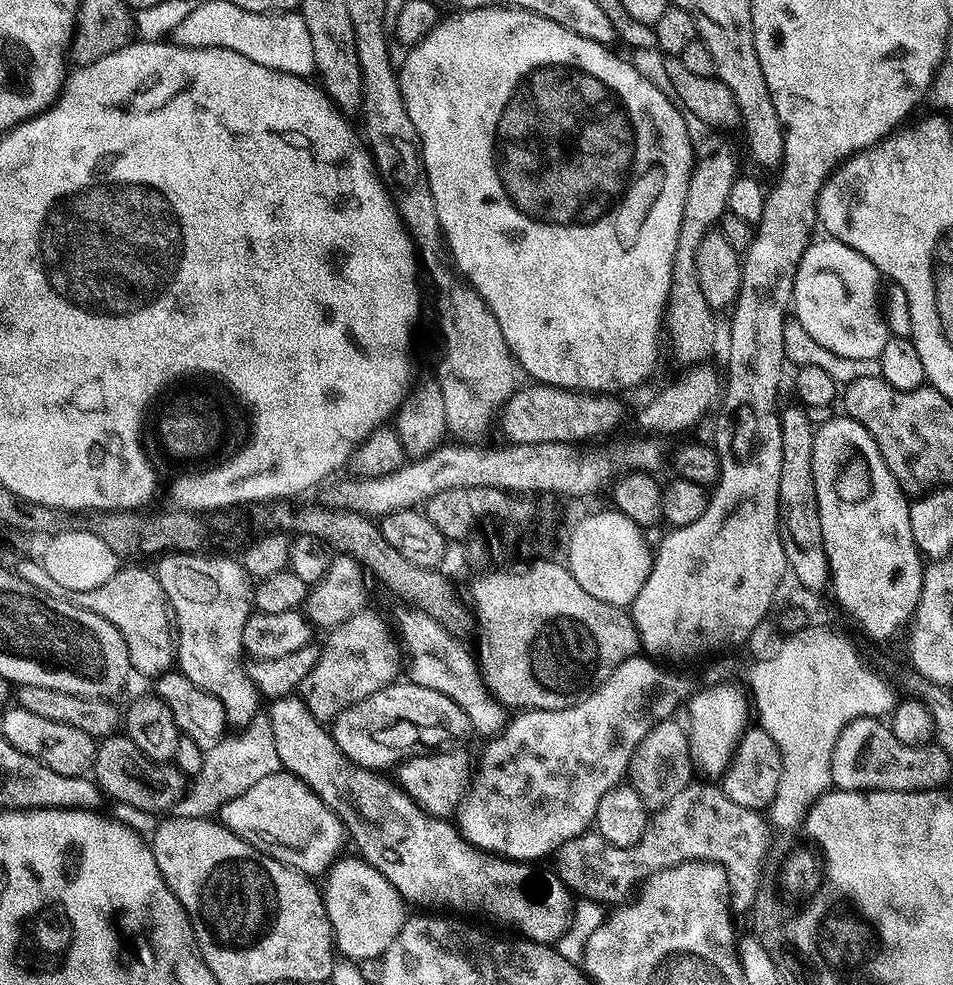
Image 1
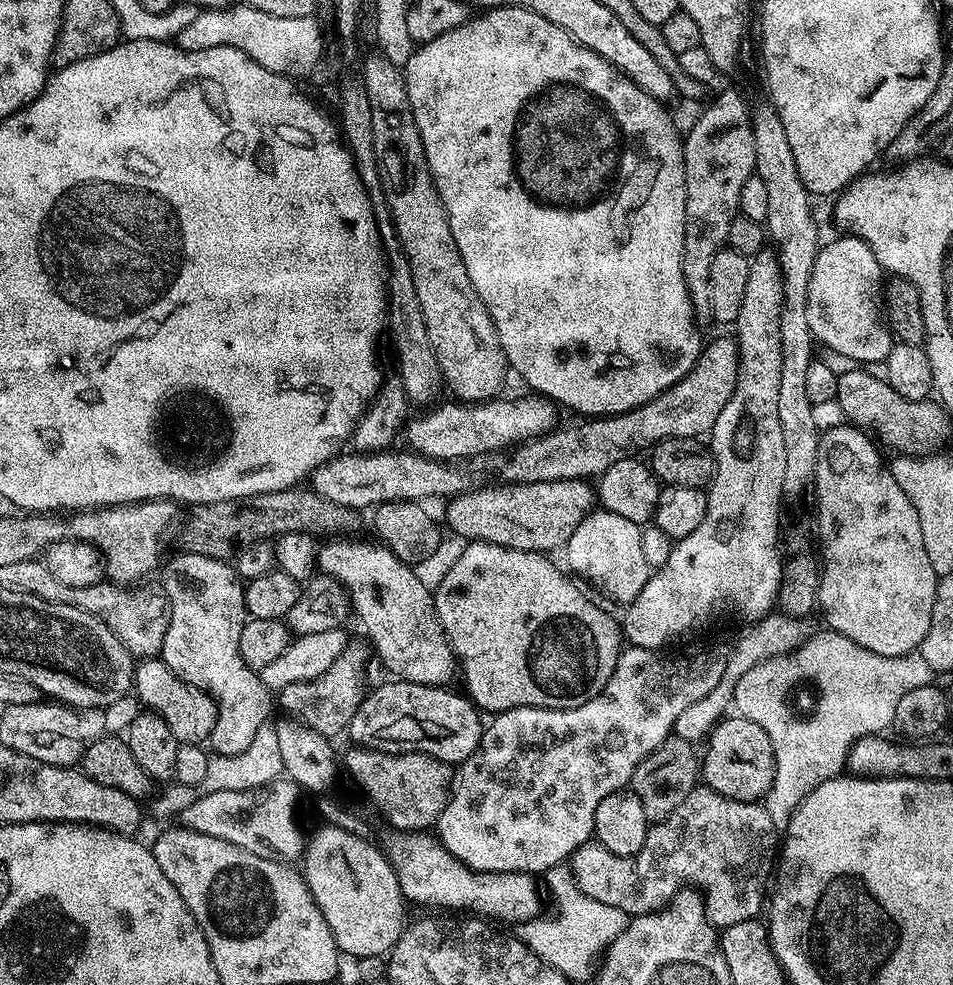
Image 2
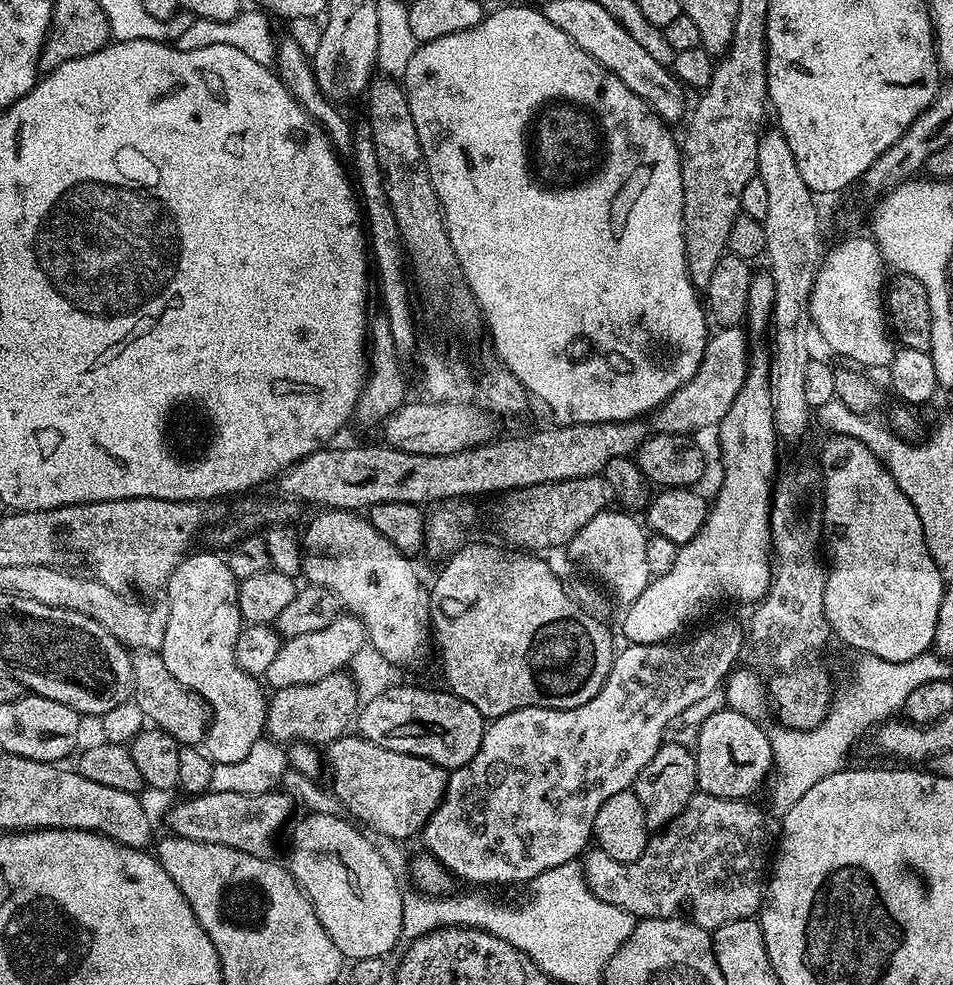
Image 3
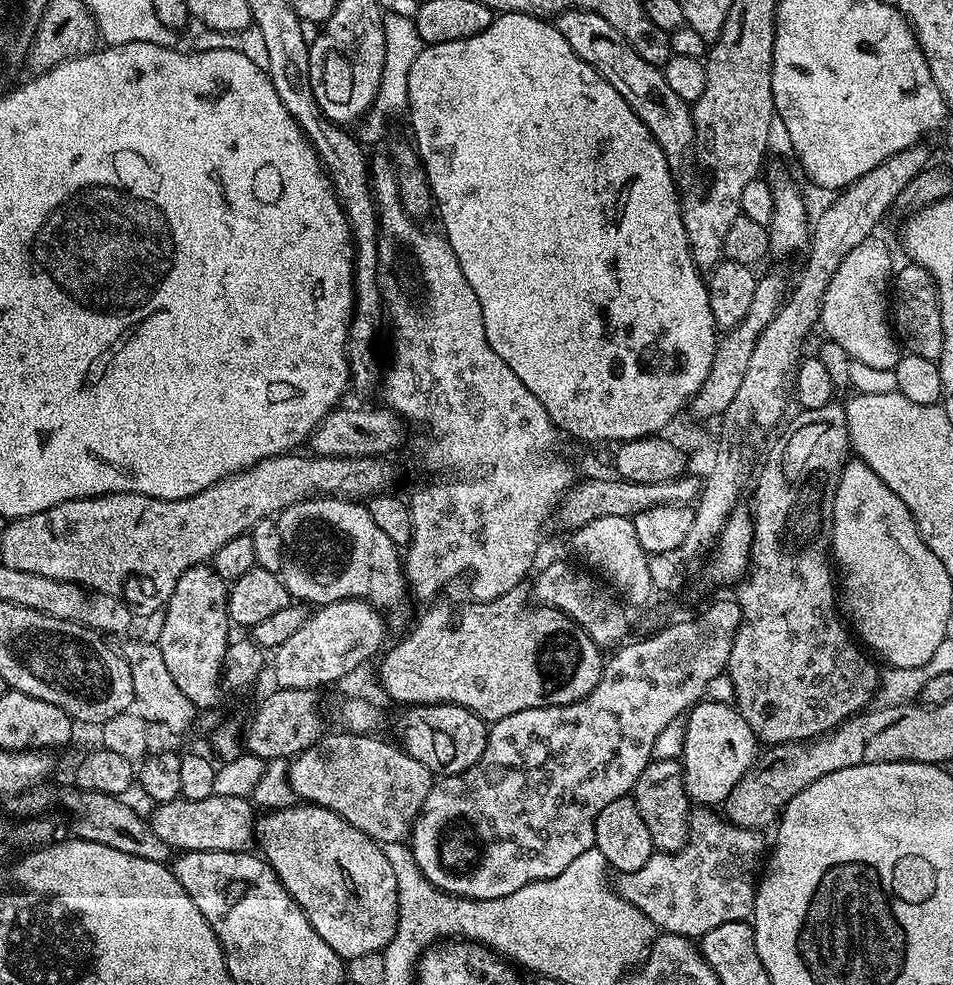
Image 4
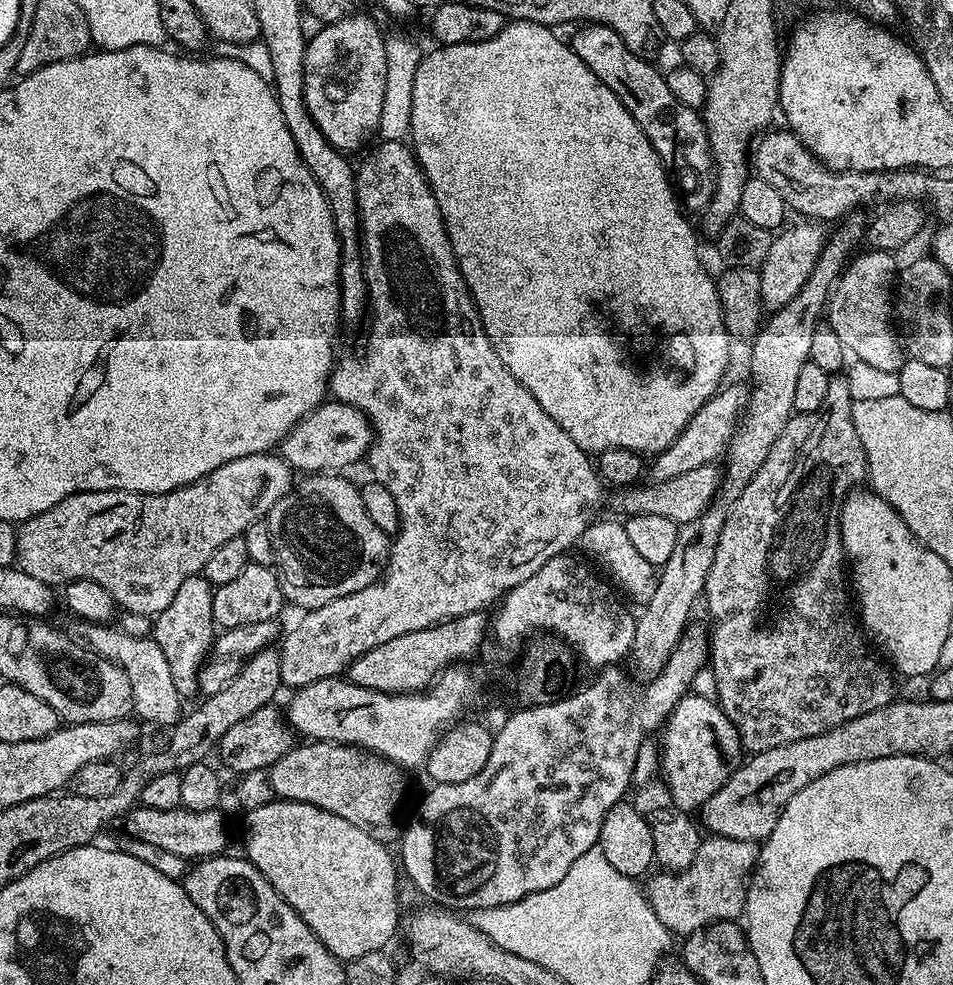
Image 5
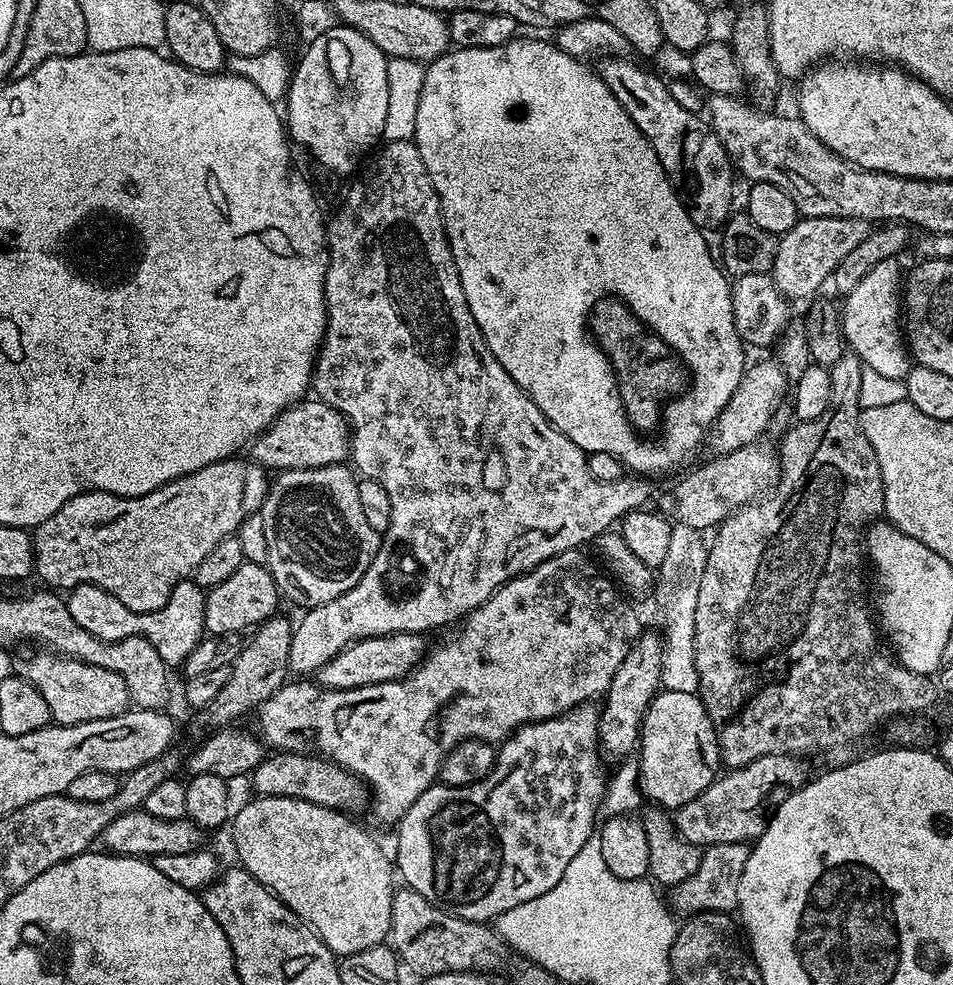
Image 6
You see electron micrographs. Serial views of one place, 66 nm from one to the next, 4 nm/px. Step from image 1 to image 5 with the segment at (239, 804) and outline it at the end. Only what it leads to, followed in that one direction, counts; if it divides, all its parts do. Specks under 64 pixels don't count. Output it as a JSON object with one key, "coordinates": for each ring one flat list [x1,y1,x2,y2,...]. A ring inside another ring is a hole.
{"coordinates":[[136,806,127,813,129,837,150,842,150,846,158,846,161,850,170,850,170,854,178,854,182,859,195,862,209,856,219,856,228,844,228,828,224,825,223,811,190,810,186,807,171,808,170,810,154,810]]}

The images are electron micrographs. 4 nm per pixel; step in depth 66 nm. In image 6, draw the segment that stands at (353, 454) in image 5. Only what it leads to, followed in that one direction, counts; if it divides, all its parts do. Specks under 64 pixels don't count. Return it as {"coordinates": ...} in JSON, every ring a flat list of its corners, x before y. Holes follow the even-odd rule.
{"coordinates":[[305,398,286,409,266,431,250,445,251,459,266,470,286,468,321,468,344,464,349,459,352,433,348,417,319,398]]}

